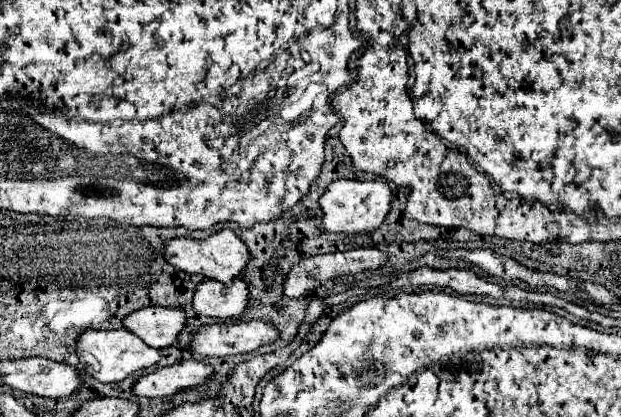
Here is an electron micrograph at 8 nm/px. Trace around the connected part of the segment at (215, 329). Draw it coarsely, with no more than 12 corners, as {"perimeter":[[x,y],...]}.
{"perimeter":[[250,320],[202,326],[190,344],[202,356],[254,352],[280,340]]}

